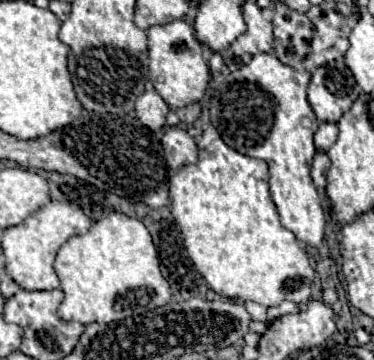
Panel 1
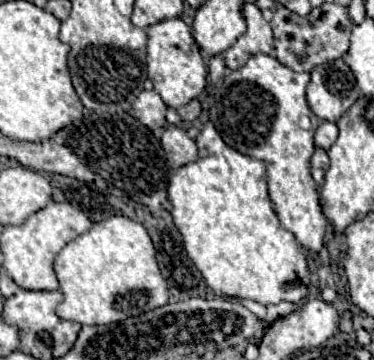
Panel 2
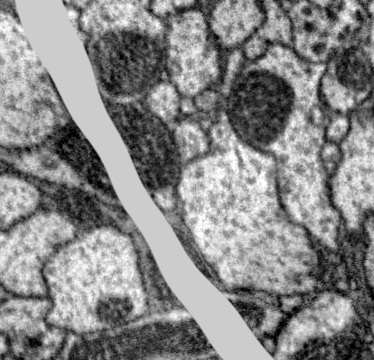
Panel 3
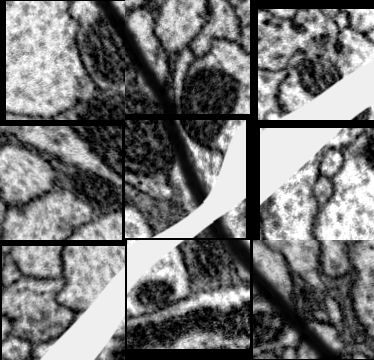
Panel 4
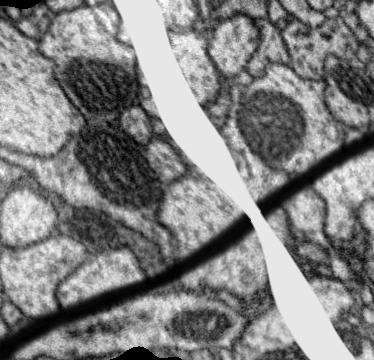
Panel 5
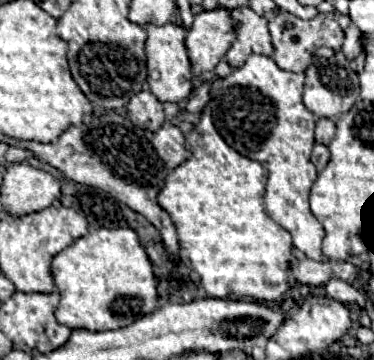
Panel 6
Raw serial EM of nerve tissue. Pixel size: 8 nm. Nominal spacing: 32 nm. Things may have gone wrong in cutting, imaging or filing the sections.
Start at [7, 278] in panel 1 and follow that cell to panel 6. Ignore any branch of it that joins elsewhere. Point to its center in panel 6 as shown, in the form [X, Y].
[6, 289]

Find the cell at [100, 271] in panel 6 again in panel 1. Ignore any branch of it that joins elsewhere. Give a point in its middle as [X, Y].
[112, 273]

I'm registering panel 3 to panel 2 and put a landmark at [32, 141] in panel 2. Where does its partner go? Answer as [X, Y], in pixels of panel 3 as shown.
[20, 148]

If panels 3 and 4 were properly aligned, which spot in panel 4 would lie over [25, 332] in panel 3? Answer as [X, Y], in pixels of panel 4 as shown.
[32, 312]

